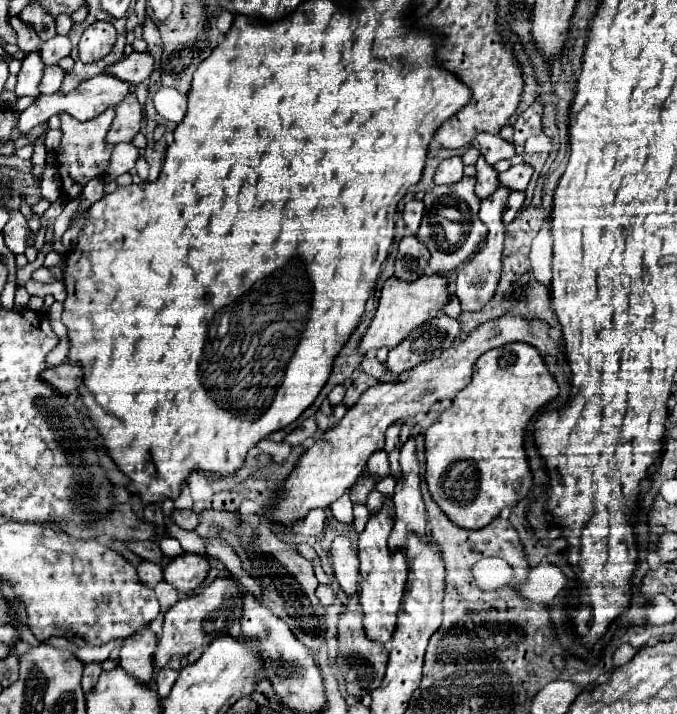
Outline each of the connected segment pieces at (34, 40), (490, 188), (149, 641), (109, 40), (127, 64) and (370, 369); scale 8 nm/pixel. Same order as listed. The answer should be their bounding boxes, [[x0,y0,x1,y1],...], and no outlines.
[[11,18,41,52],[475,156,499,200],[119,628,157,686],[78,22,117,64],[105,52,153,86],[361,354,385,380]]

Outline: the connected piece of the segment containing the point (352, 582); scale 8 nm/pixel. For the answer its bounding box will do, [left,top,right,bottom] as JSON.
[331,536,359,596]

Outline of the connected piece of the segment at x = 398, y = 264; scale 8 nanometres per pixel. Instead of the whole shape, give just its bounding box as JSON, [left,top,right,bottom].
[395,236,429,282]

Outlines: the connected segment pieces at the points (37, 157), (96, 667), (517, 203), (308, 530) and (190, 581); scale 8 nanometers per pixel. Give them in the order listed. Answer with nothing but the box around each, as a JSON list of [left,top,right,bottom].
[[31,134,47,182],[83,662,103,692],[501,192,525,224],[291,508,325,536],[163,554,211,594]]

